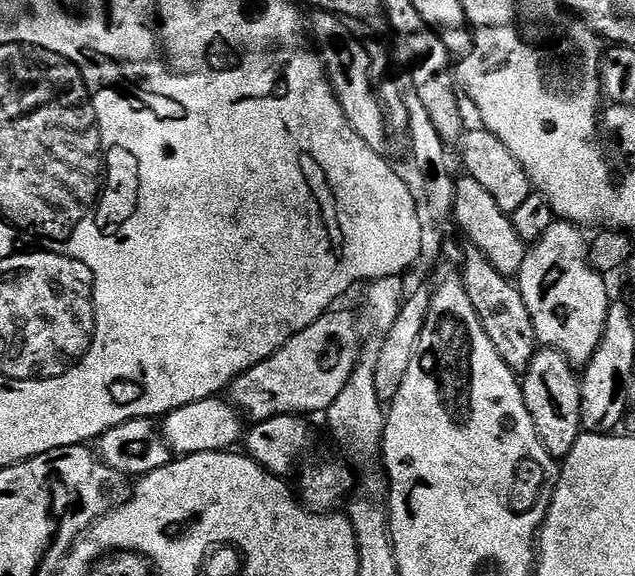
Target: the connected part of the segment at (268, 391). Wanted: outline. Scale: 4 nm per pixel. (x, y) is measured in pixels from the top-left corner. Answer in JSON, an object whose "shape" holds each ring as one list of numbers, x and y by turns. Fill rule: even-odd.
{"shape":[[331,309,304,332,292,336,288,344,280,347,260,364,246,370,228,387,228,398,247,419,263,422,276,416,321,415,340,396,348,376,358,367,358,330,350,314],[250,417,250,418,249,418]]}

